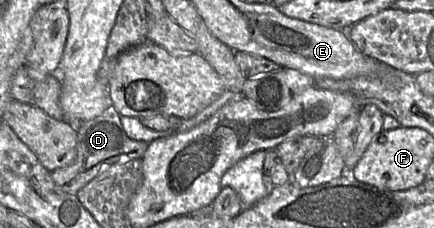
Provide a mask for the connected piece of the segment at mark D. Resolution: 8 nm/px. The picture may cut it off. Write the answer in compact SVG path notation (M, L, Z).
M109 106L101 115L86 121L78 130L77 154L74 162L51 172L54 184L69 194L77 192L89 183L104 166L130 159L142 159L149 146L148 142L130 139L121 124L121 115Z

